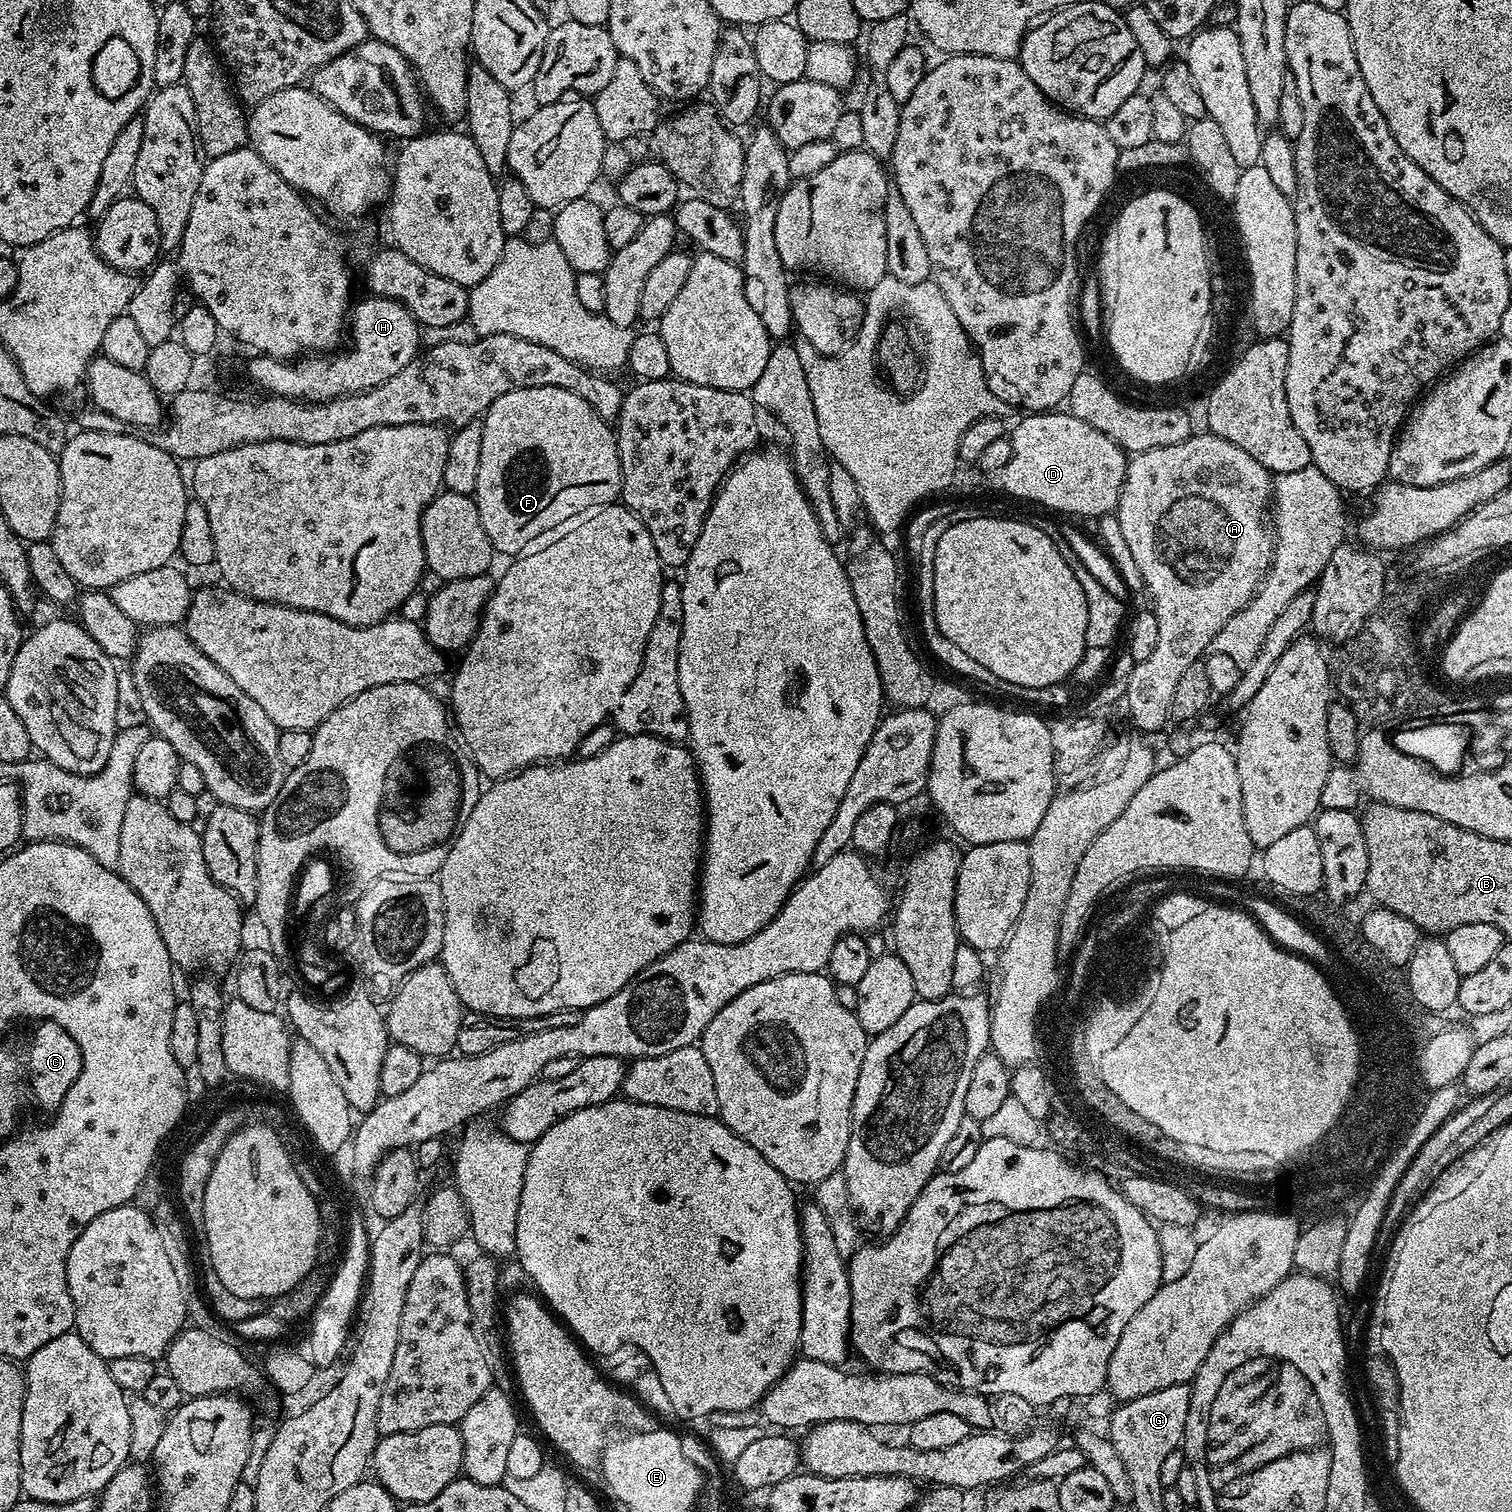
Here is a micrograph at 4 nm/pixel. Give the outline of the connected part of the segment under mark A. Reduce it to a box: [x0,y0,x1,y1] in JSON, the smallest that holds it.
[1114,434,1274,732]

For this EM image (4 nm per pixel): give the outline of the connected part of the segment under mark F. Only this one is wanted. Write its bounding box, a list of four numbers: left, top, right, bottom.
[474,386,620,554]

